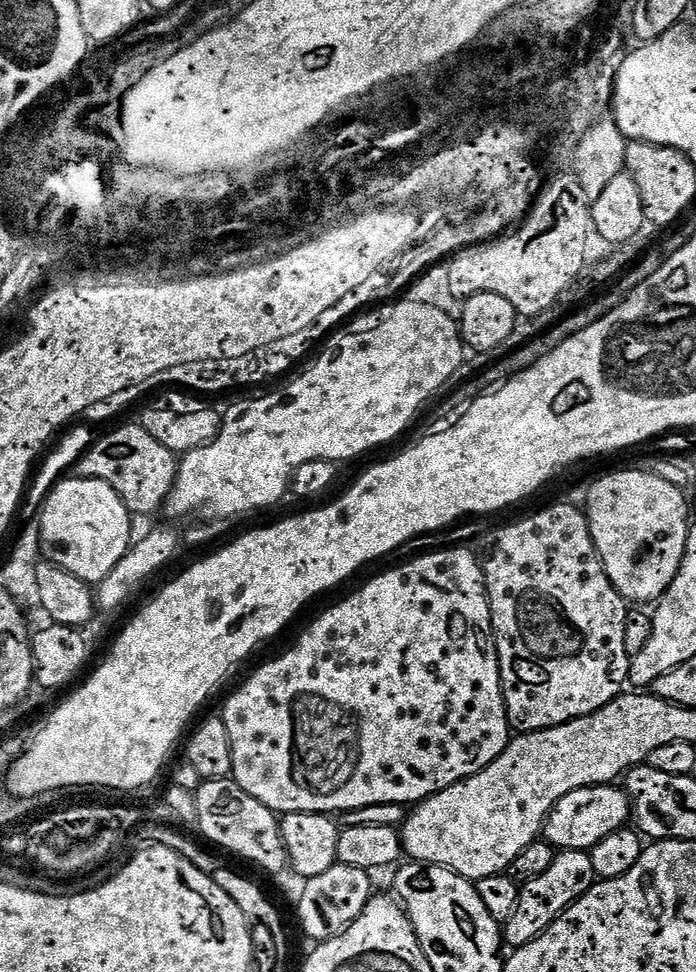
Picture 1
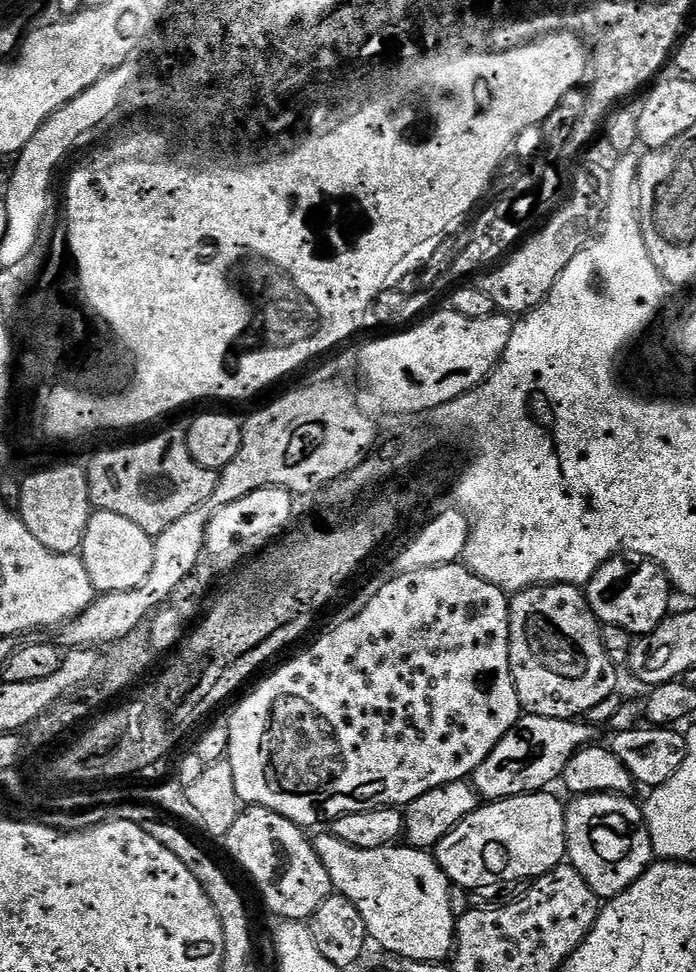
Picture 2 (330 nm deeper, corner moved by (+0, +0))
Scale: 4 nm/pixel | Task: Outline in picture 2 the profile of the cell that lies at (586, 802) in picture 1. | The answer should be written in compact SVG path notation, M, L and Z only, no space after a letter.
M548 790L543 792L529 792L527 796L511 796L505 800L494 800L477 807L474 814L467 816L450 835L442 838L442 842L438 842L435 846L434 855L436 861L440 864L440 869L448 875L449 881L455 887L467 888L469 890L475 890L475 888L492 888L495 884L512 884L515 880L531 882L536 877L546 874L549 870L556 867L557 864L561 863L565 859L566 849L568 847L568 839L566 838L566 804L565 801L560 801L558 797L551 796L552 794Z

